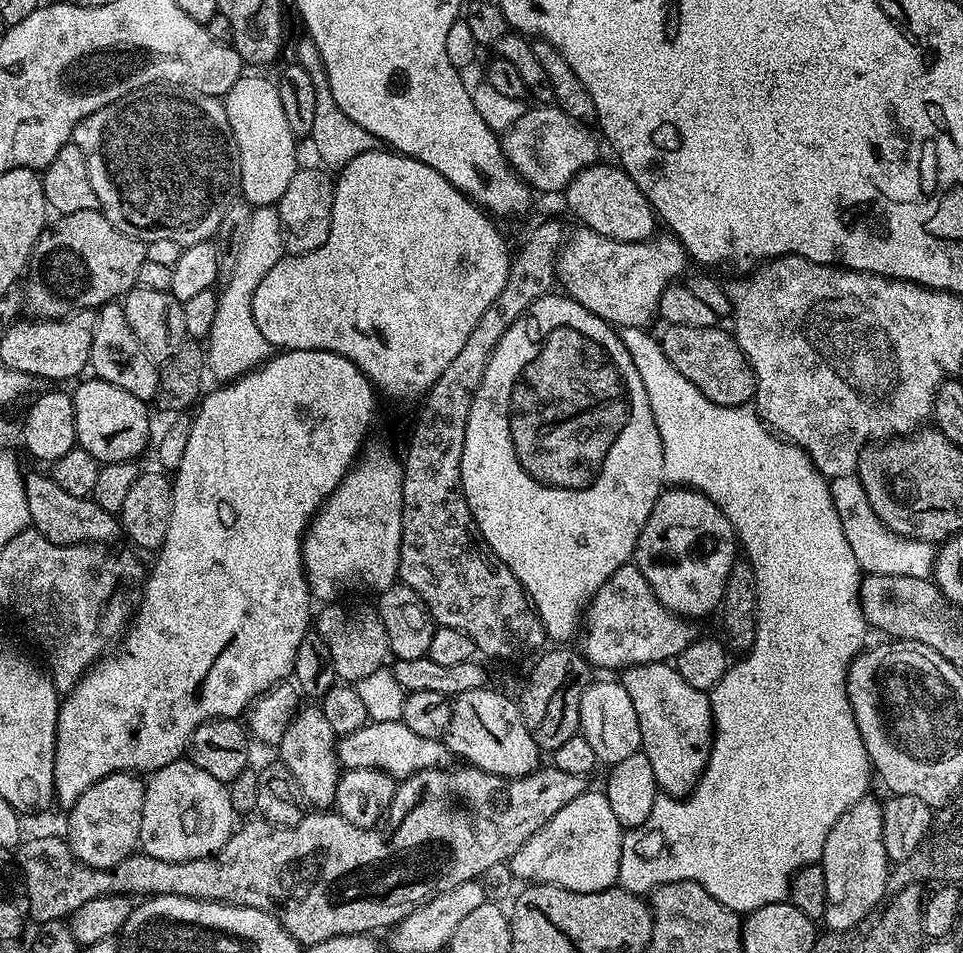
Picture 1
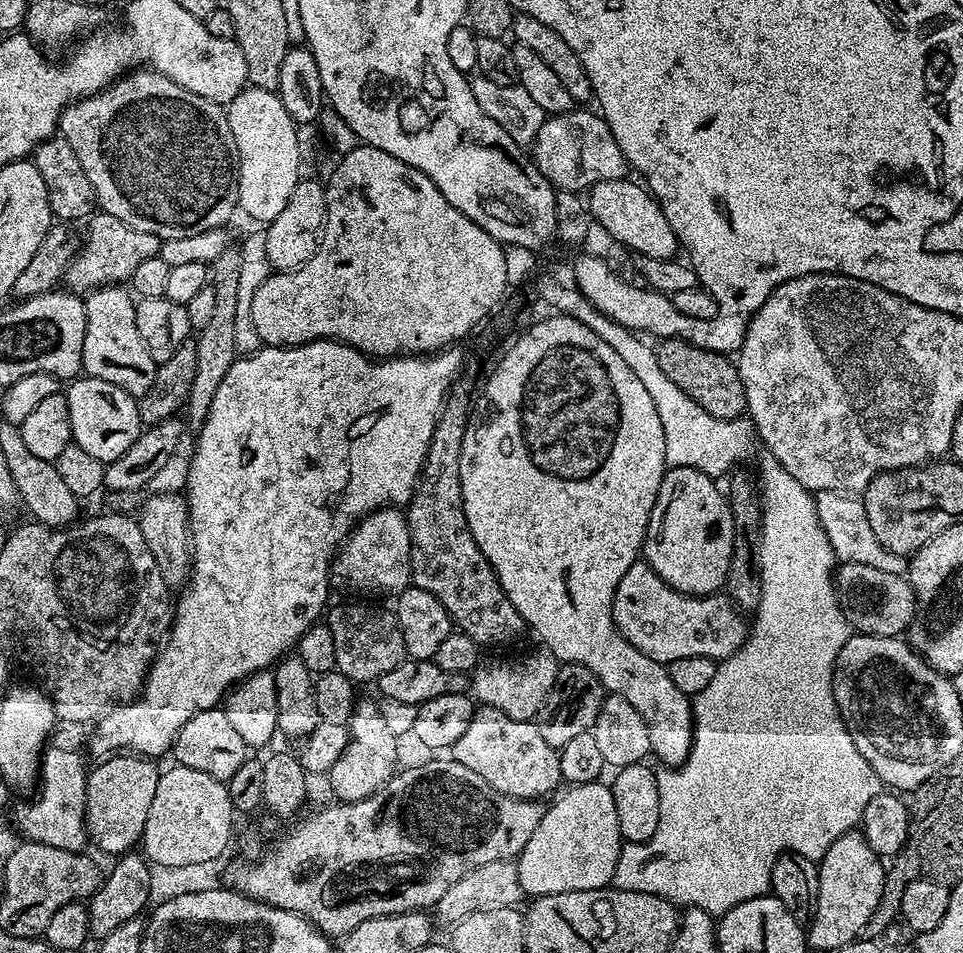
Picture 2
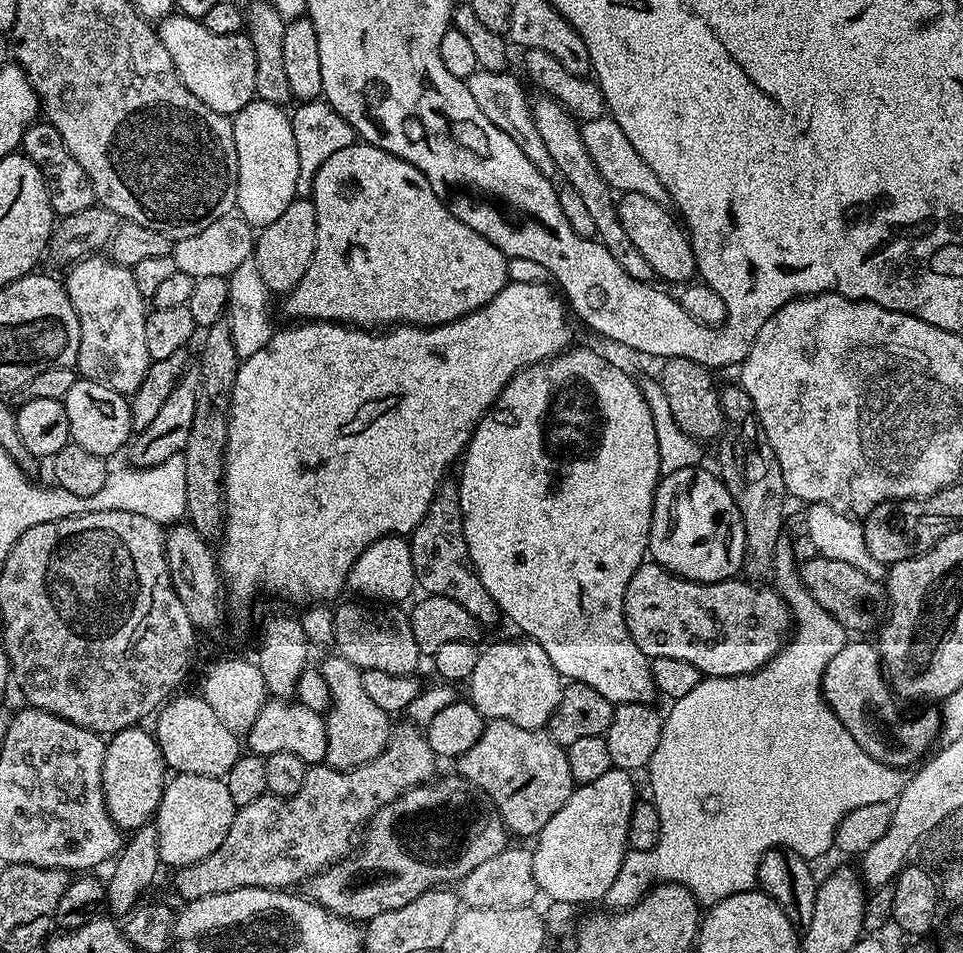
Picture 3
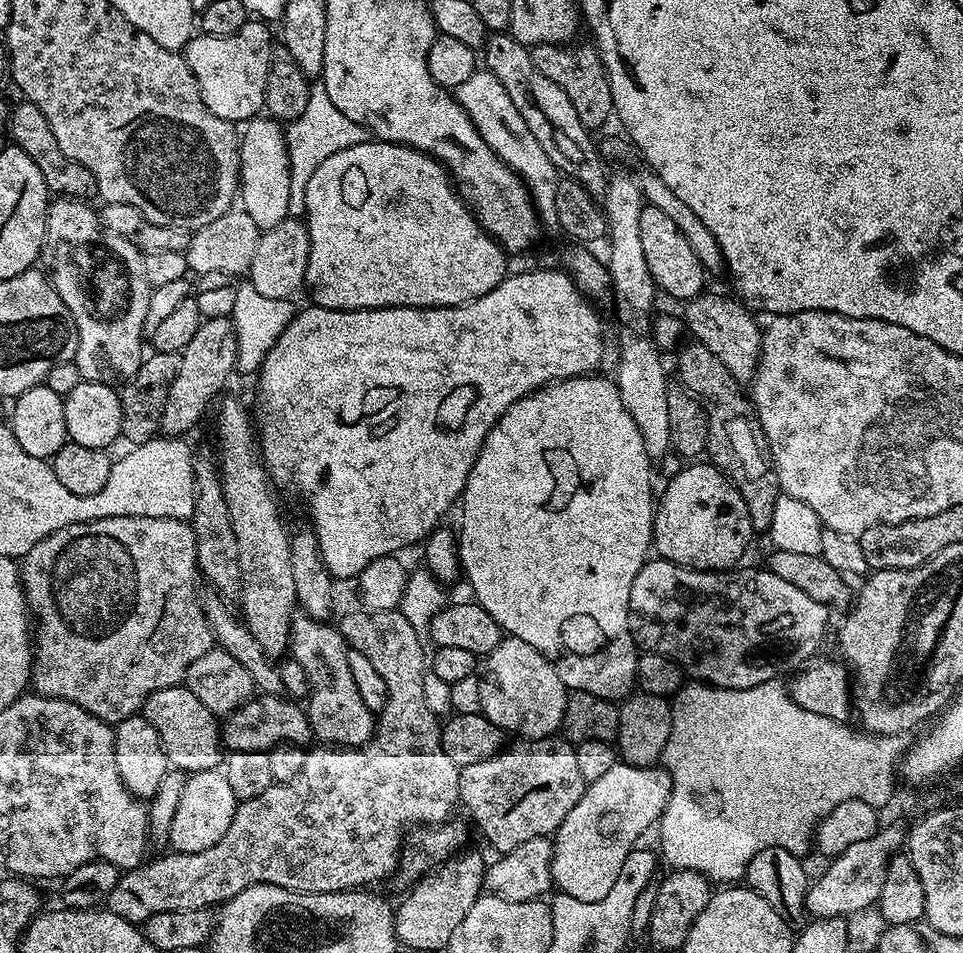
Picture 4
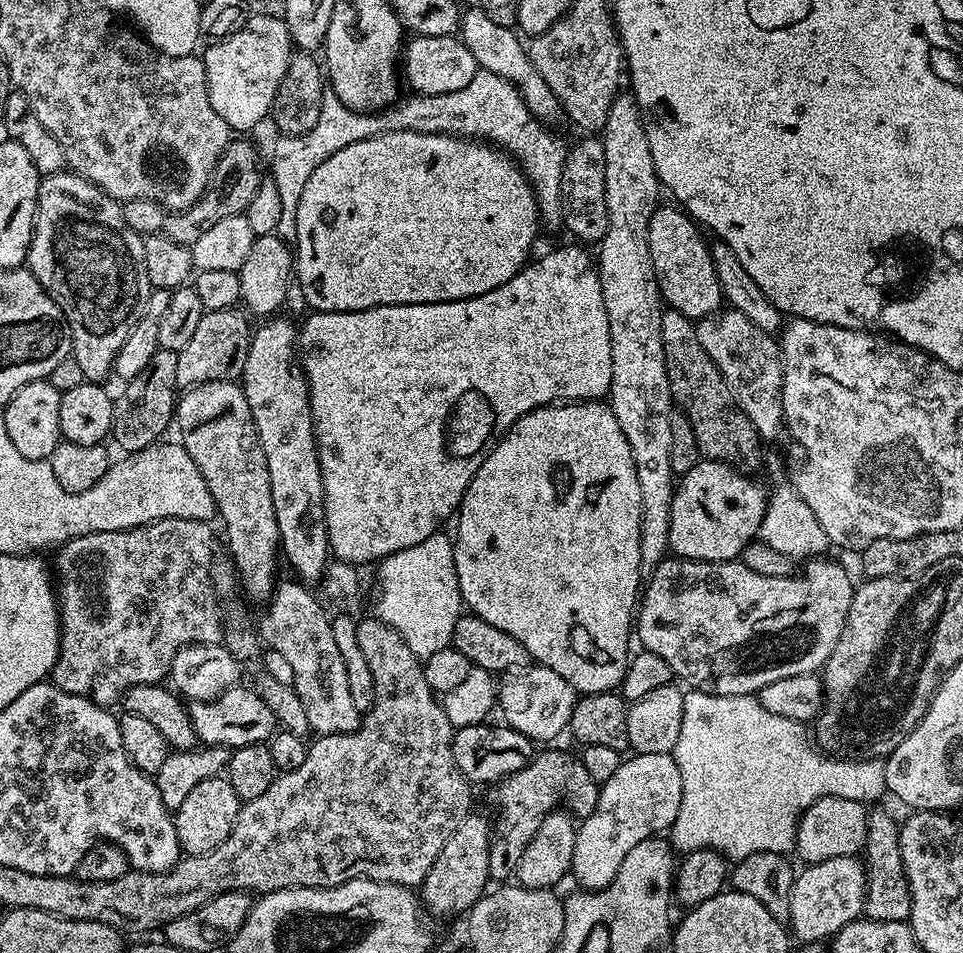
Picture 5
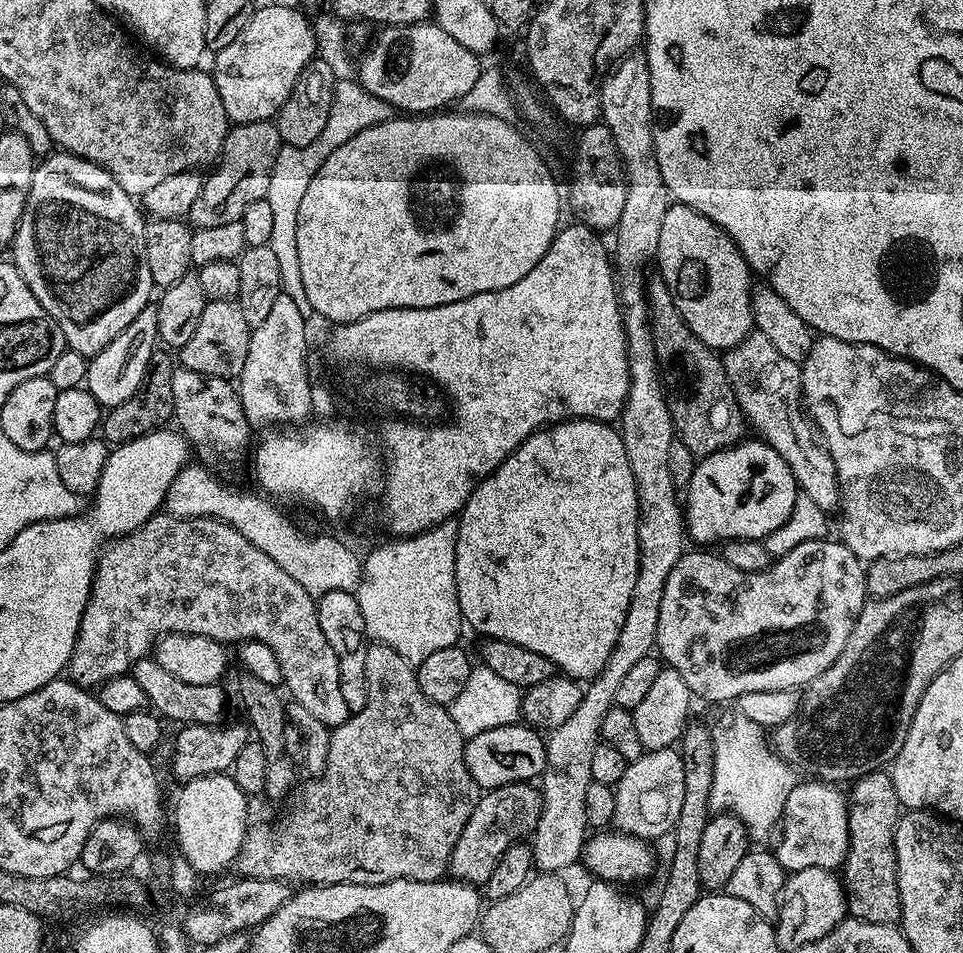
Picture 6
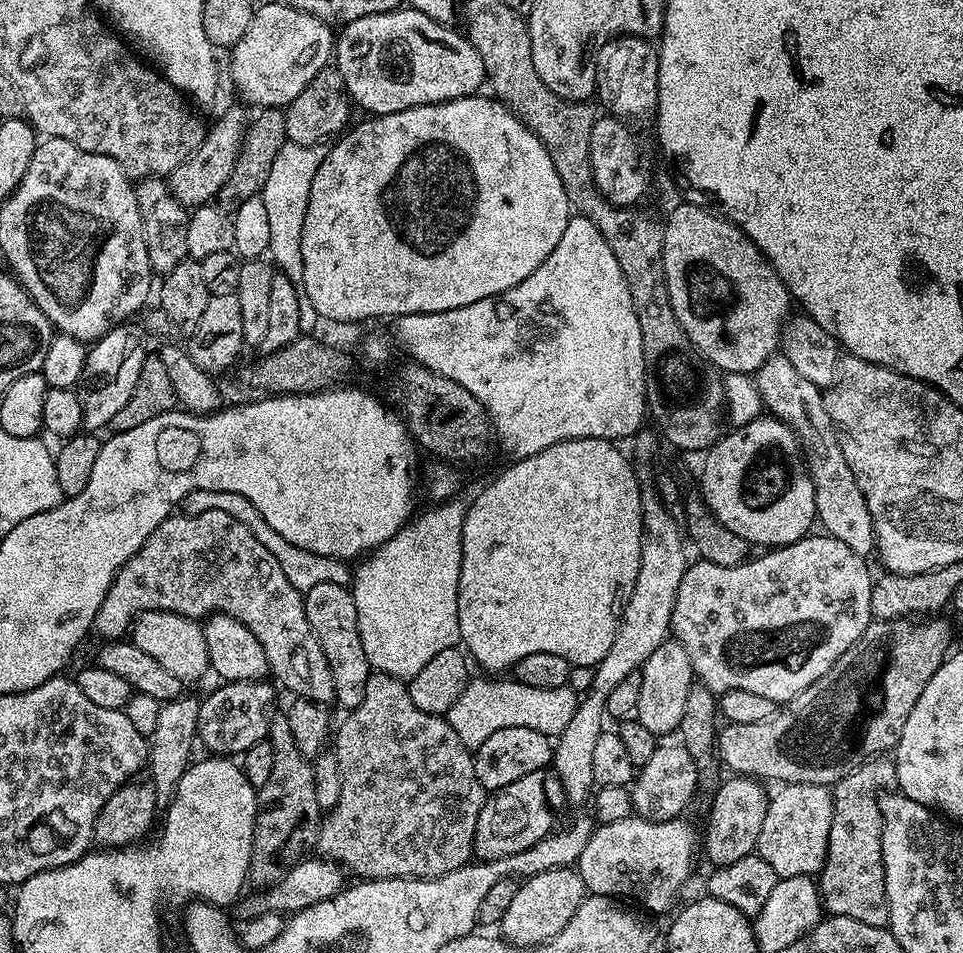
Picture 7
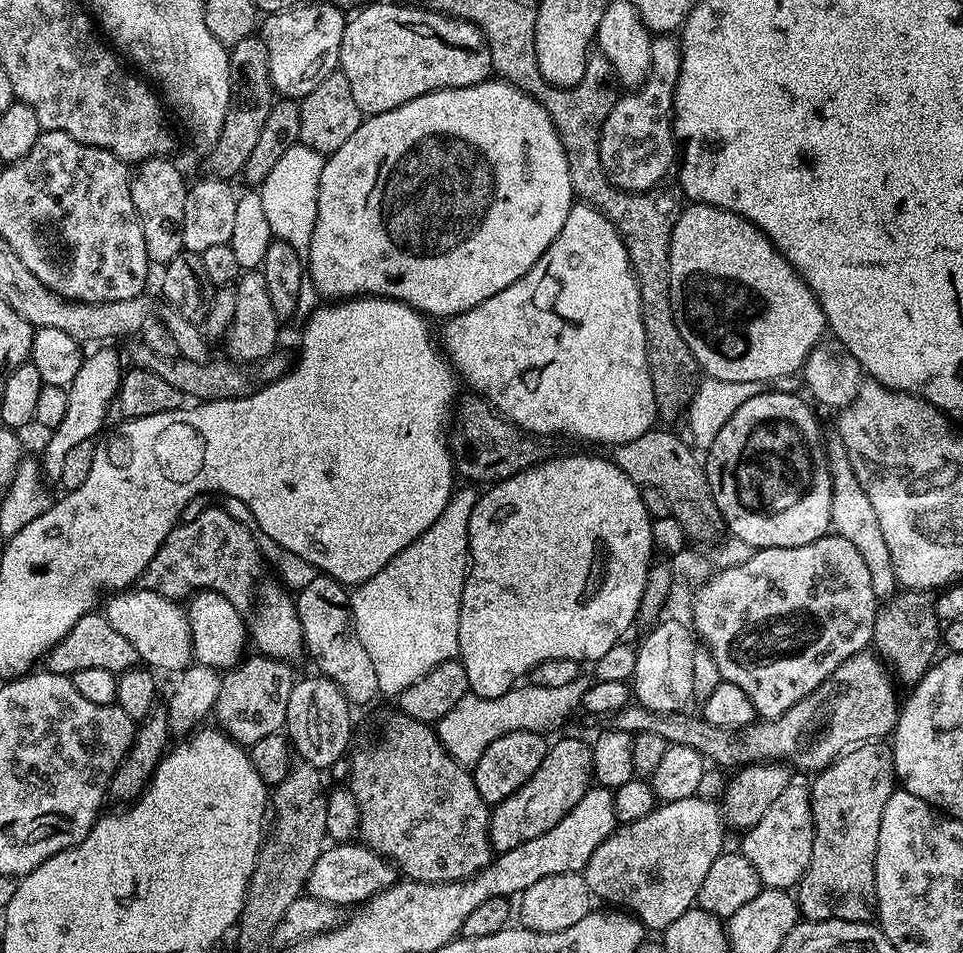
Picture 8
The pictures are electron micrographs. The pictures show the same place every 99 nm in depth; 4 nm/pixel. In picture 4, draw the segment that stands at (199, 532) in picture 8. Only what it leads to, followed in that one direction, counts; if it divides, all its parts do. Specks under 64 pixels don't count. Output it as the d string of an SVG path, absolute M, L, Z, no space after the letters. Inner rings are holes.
M119 516L118 518L102 518L101 520L91 520L85 524L71 524L62 530L58 530L54 534L50 534L46 538L42 538L36 546L27 552L19 561L20 582L24 590L24 600L28 603L28 611L34 617L34 647L32 650L32 679L30 688L35 695L49 696L50 698L58 698L66 702L74 702L74 706L82 706L82 710L86 710L90 714L94 714L94 718L98 718L102 722L110 725L121 724L126 718L137 715L143 709L146 698L150 694L154 694L158 690L166 690L167 688L177 687L181 683L182 677L190 670L190 666L194 662L198 662L198 658L202 658L202 654L206 654L214 646L212 639L212 631L204 617L204 609L202 607L201 593L196 593L196 580L198 581L198 569L196 566L196 543L194 542L194 530L191 523L183 520L171 520L170 518L142 518L141 516ZM303 614L293 615L288 647L291 659L297 660L302 670L306 670L310 689L306 711L311 735L328 746L358 748L367 744L374 731L374 713L366 710L358 695L358 686L350 675L350 649L339 627Z

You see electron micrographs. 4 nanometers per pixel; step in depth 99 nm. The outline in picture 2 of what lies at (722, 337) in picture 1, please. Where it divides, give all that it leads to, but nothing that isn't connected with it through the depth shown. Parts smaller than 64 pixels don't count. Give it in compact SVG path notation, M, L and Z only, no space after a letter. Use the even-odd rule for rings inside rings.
M680 337L661 341L656 348L656 361L666 378L674 382L687 396L698 402L712 417L739 419L747 411L745 388L739 367L725 353L706 351Z

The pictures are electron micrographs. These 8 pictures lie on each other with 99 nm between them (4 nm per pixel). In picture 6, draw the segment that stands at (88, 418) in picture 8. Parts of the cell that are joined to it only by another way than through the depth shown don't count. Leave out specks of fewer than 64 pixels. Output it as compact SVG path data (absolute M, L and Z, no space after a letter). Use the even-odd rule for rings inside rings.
M149 302L142 314L138 314L138 318L134 318L134 322L130 322L130 326L126 326L126 330L122 330L122 334L118 334L118 338L110 342L110 346L106 346L97 356L87 361L86 387L88 393L100 403L101 409L111 410L118 407L140 389L150 358L157 348L158 310L155 303Z

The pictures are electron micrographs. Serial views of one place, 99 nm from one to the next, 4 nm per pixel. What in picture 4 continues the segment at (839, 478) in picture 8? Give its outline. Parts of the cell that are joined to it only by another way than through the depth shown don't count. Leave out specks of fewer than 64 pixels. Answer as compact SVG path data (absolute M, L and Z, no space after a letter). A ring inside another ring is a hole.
M711 290L701 292L693 300L687 301L683 308L682 324L687 331L688 328L692 331L691 339L697 344L706 346L706 350L710 350L710 354L717 356L718 362L722 362L722 366L726 366L726 370L730 370L730 374L734 374L736 380L751 381L760 366L760 337L762 335L761 325L756 325L756 320L752 317L755 315L739 299L731 300L730 297L723 296L720 292L711 292Z

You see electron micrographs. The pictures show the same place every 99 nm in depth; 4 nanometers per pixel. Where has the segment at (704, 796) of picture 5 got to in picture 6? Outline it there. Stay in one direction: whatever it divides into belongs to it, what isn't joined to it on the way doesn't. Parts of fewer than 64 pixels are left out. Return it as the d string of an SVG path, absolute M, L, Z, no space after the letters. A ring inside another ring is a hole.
M737 715L735 719L726 726L719 728L713 733L713 745L715 755L713 756L713 778L711 780L711 798L709 807L716 812L728 811L739 817L747 829L751 839L762 840L777 829L781 814L784 812L786 798L798 783L798 774L779 755L775 753L768 743L765 729L757 723Z

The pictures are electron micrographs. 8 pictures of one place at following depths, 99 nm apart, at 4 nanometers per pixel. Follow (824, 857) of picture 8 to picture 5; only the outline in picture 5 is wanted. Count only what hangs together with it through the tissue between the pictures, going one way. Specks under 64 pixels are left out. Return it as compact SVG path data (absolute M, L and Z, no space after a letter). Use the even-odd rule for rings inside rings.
M869 811L868 833L862 853L864 867L868 869L868 885L864 895L863 915L878 922L905 922L912 915L910 886L902 866L900 824L888 812Z

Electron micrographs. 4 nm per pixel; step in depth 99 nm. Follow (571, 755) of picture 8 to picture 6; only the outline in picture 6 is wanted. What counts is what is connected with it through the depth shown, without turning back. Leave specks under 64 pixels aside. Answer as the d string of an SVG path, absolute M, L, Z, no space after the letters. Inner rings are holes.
M528 782L507 784L487 789L474 806L474 814L470 814L470 822L462 829L458 843L454 846L454 854L450 854L448 872L451 879L460 880L463 884L482 886L494 874L494 866L498 866L498 858L506 854L512 844L519 844L531 837L538 826L538 818L542 814L544 797L539 787Z

